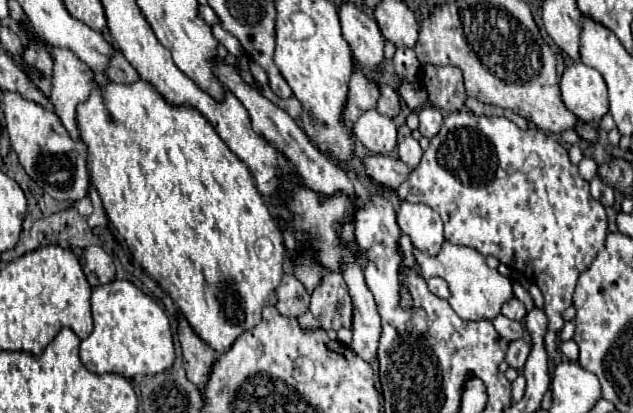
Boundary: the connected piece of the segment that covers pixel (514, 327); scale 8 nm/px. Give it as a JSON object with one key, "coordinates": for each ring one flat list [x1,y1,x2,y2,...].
{"coordinates":[[498,315,494,321,494,329,500,333,500,337,504,337,504,341,512,343,516,339,522,339,524,335,524,328,522,328,521,322,512,321,504,315]]}

